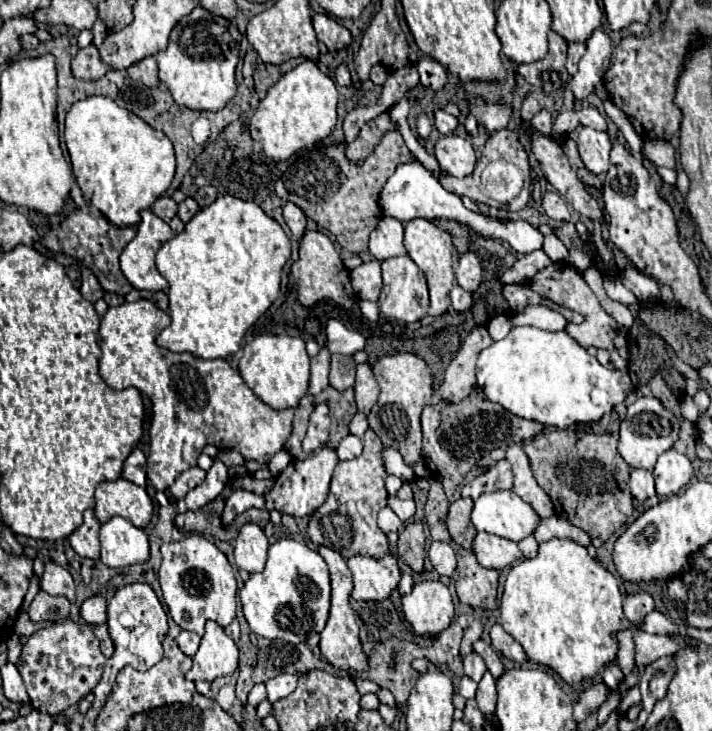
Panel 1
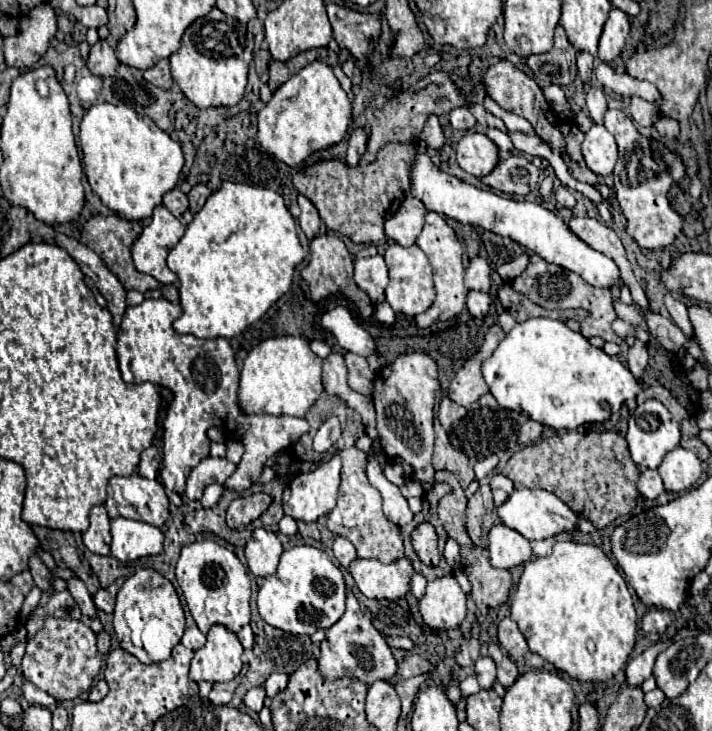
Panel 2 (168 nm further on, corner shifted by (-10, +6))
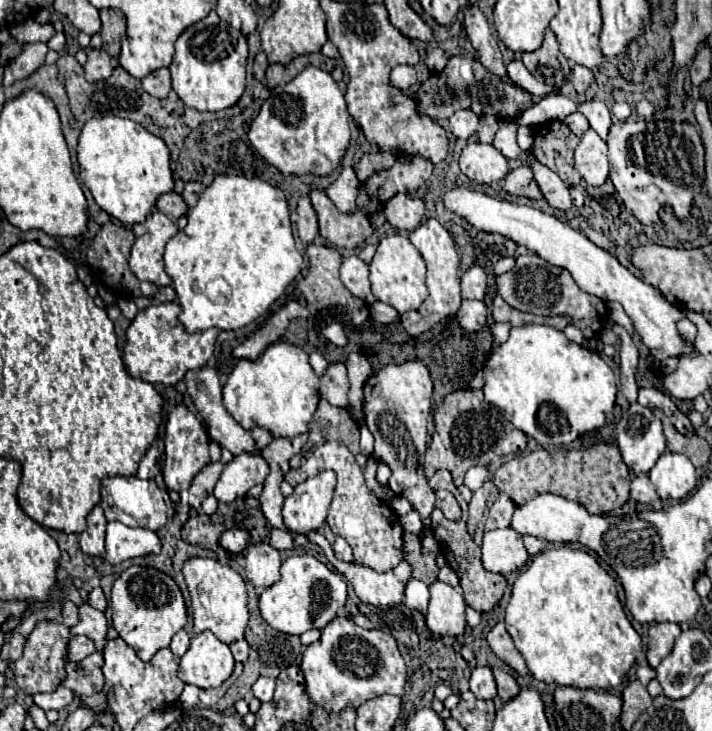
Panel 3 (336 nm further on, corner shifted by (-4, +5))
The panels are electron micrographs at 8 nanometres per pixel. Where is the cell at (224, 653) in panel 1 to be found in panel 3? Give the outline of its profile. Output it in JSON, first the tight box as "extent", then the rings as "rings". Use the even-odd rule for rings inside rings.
{"extent":[178,631,234,689],"rings":[[[204,631],[194,635],[190,649],[180,659],[178,677],[184,683],[198,685],[202,689],[222,685],[234,669],[234,657],[230,647],[222,643],[214,633]]]}

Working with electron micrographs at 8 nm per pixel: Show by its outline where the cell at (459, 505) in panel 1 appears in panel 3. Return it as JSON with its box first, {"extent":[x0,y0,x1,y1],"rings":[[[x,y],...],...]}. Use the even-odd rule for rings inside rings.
{"extent":[468,481,498,545],"rings":[[[486,481],[478,491],[474,491],[472,501],[468,503],[470,507],[470,517],[468,517],[468,533],[477,545],[480,545],[484,535],[484,523],[486,515],[496,497],[498,488],[492,481]]]}

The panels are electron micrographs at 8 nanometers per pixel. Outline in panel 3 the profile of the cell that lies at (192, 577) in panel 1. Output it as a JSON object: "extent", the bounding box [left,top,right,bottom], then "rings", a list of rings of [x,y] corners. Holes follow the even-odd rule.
{"extent":[182,557,248,645],"rings":[[[192,557],[184,563],[182,575],[190,593],[194,633],[198,635],[202,631],[212,631],[220,641],[228,645],[236,639],[242,639],[248,625],[248,595],[240,573],[212,557]]]}

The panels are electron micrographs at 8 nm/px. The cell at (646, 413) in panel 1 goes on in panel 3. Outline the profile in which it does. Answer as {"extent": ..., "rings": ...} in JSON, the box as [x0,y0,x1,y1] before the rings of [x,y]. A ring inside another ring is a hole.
{"extent":[616,403,666,473],"rings":[[[632,403],[616,425],[616,443],[634,473],[648,473],[666,449],[662,421],[648,407]]]}

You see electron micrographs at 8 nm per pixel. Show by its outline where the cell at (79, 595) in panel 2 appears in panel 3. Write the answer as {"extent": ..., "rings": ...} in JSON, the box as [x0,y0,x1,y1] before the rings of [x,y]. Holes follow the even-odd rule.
{"extent":[72,603,108,651],"rings":[[[80,603],[78,609],[80,609],[80,623],[72,627],[72,633],[90,637],[96,643],[96,649],[102,651],[106,645],[106,629],[108,629],[104,613],[90,607],[88,603]]]}

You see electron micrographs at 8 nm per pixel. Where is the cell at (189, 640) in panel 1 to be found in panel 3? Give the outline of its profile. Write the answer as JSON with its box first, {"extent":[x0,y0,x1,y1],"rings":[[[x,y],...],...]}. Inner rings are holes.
{"extent":[170,629,190,657],"rings":[[[182,629],[182,631],[178,631],[178,633],[174,635],[174,639],[172,639],[172,643],[170,643],[170,649],[172,649],[174,655],[182,657],[182,655],[188,651],[188,647],[190,647],[190,635]]]}

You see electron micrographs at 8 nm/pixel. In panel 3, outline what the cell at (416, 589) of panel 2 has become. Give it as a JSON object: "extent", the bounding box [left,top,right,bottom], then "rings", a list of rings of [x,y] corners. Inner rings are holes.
{"extent":[406,579,430,611],"rings":[[[410,579],[408,581],[408,585],[406,585],[406,605],[410,607],[410,609],[416,609],[416,611],[426,611],[426,607],[428,607],[428,597],[430,597],[430,593],[428,593],[428,585],[424,585],[422,581],[418,581],[418,579]]]}

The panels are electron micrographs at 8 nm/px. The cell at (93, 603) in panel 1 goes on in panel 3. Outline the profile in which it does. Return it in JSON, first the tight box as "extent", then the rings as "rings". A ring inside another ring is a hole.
{"extent":[88,587,106,611],"rings":[[[96,587],[96,589],[90,591],[88,603],[90,603],[94,609],[98,609],[98,611],[104,611],[104,609],[106,609],[106,599],[104,599],[104,593],[102,593],[100,587]]]}

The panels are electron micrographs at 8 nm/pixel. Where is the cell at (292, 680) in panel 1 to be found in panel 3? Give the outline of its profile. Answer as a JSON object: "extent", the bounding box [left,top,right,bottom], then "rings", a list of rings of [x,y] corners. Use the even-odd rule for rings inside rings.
{"extent":[252,677,276,701],"rings":[[[262,677],[254,683],[252,691],[254,691],[254,697],[258,697],[260,701],[270,701],[272,695],[274,695],[274,687],[276,687],[276,679]]]}

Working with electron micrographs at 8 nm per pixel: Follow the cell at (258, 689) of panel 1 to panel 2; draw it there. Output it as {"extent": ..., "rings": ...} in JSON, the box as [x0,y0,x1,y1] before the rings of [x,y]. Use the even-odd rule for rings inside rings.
{"extent":[244,686,266,712],"rings":[[[258,686],[258,688],[252,688],[252,690],[248,690],[248,694],[244,696],[244,704],[250,708],[250,710],[254,710],[254,712],[260,712],[262,710],[262,702],[264,702],[264,698],[266,698],[266,694],[264,694],[264,688],[262,686]]]}

